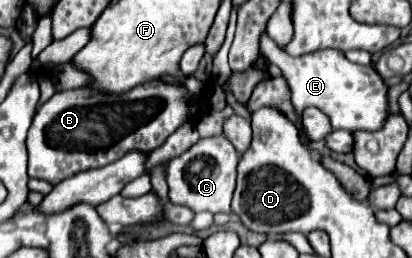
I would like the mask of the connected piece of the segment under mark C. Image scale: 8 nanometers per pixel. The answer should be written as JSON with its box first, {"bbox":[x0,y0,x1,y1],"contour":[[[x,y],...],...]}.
{"bbox":[166,135,240,213],"contour":[[[224,135],[200,139],[196,145],[192,145],[190,151],[172,159],[166,167],[166,183],[170,187],[170,201],[176,205],[188,207],[194,213],[200,213],[200,211],[230,213],[238,159],[240,157],[234,145]]]}

